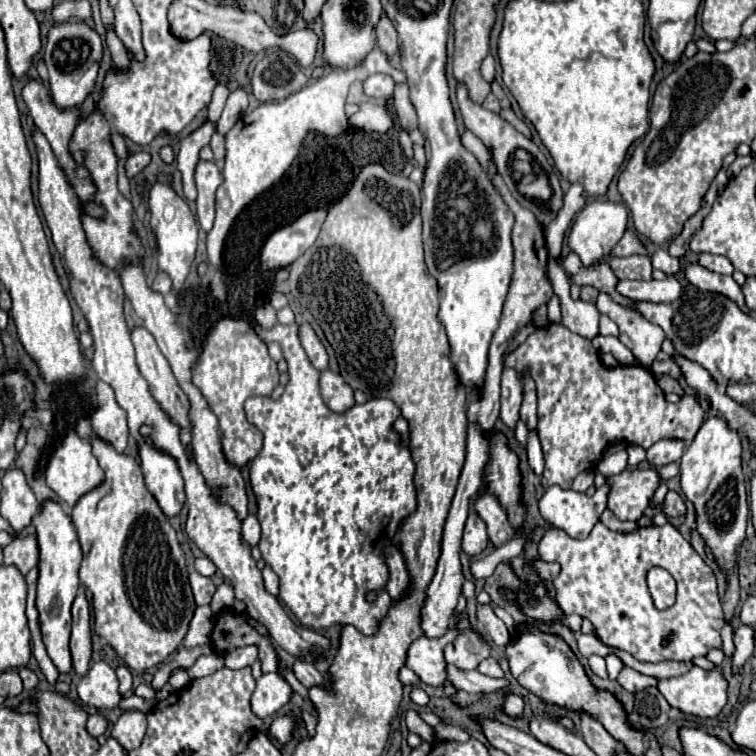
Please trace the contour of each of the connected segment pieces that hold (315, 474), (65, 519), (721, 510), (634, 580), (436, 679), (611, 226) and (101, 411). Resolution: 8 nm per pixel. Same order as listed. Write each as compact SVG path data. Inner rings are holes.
M276 324L272 330L264 330L262 326L256 326L256 332L260 334L260 338L264 342L276 340L276 342L282 344L282 352L284 352L284 358L288 360L288 372L290 372L290 382L286 384L286 390L284 390L284 394L278 400L270 398L270 396L252 396L244 404L248 422L254 424L264 434L264 446L260 450L260 454L250 464L250 484L252 484L252 490L256 494L256 502L258 502L256 516L258 516L258 522L262 526L262 538L260 538L258 548L262 552L264 562L270 564L270 568L280 578L280 596L278 598L284 602L284 606L290 608L290 612L300 620L302 626L320 630L320 628L330 628L330 626L336 626L336 624L340 624L340 626L350 624L350 626L358 628L364 634L376 634L378 628L380 628L380 622L388 616L388 610L392 606L392 598L384 590L384 586L386 586L386 582L390 578L388 564L386 564L386 548L392 546L392 540L396 536L398 524L402 524L404 518L408 518L416 510L416 486L414 486L414 470L416 470L416 466L414 466L414 460L410 456L410 450L406 446L402 446L402 438L394 430L394 420L400 416L400 408L390 398L368 398L364 404L354 404L352 408L348 408L342 414L332 412L324 404L324 400L320 396L318 370L308 360L304 360L304 350L300 348L300 340L296 336L296 324L292 324L292 326ZM368 590L376 590L378 592L376 602L366 602L364 594Z
M44 500L40 512L32 518L32 524L36 528L38 538L38 550L40 550L40 562L38 562L38 596L36 596L36 608L38 608L38 624L42 642L48 650L50 660L56 664L60 674L72 674L72 656L70 656L70 606L80 586L80 562L82 562L82 550L76 536L76 528L70 520L70 516L64 512L64 508L54 500Z
M710 416L680 458L680 486L684 496L694 504L696 532L714 554L716 564L726 572L734 570L738 550L746 538L748 502L740 454L742 446L738 432L730 430L728 424L724 424L724 420L718 416Z
M602 522L594 526L586 540L570 538L560 528L550 528L538 544L540 558L546 562L558 562L562 566L558 578L552 582L556 588L556 602L564 614L580 614L594 624L596 636L612 648L632 654L640 662L662 662L662 660L692 660L706 656L712 648L722 648L720 630L724 626L724 610L716 590L716 576L712 568L694 552L684 536L668 522L664 526L636 528L634 532L622 534L608 530ZM650 568L664 568L676 580L678 594L674 606L658 610L650 596L646 574Z
M460 595L458 603L455 608L455 618L453 620L450 630L436 638L436 640L428 640L424 636L420 636L418 640L412 642L410 650L408 650L408 658L406 658L406 666L410 670L414 670L418 674L418 678L428 684L428 686L436 686L436 688L442 688L446 678L448 678L448 672L446 672L446 662L444 662L444 646L454 640L458 634L462 633L456 624L460 621L460 616L465 612L467 599Z
M594 200L584 206L584 210L576 216L570 232L568 232L568 246L572 252L576 252L582 264L592 264L594 260L606 258L612 248L618 244L626 230L628 222L628 208L624 204L614 204L608 200Z
M108 384L96 386L96 412L92 416L92 434L108 442L118 454L128 444L128 426L124 410L116 404L114 392Z

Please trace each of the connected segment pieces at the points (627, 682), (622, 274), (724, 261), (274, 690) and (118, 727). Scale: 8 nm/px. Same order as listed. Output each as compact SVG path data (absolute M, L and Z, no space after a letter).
M624 668L620 674L618 674L618 684L628 690L628 692L638 692L638 690L644 690L648 686L656 686L658 680L652 678L652 676L644 676L632 668Z
M628 256L628 258L608 258L612 272L620 280L650 280L652 264L648 256Z
M700 254L700 266L718 272L718 274L732 274L734 266L726 256L714 256L714 254Z
M276 672L276 674L262 674L262 678L256 682L254 694L252 694L252 712L264 720L272 714L276 714L290 698L292 688L290 684Z
M126 710L114 724L112 738L116 738L120 746L130 752L142 744L144 732L146 732L146 714L138 710Z

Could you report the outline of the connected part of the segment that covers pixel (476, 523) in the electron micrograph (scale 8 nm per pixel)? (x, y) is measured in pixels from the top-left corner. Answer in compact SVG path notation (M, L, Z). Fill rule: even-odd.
M472 510L468 520L466 520L466 528L464 528L464 538L462 538L462 550L468 556L476 556L480 554L488 544L488 534L486 534L486 524L484 520Z

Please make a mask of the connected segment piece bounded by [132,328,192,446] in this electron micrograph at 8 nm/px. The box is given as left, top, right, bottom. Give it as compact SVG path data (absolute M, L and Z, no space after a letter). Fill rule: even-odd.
M144 328L132 330L132 342L134 342L134 348L136 348L136 364L138 364L140 372L142 372L142 376L146 378L146 382L148 382L148 386L152 390L154 400L160 404L162 412L180 428L180 440L182 440L182 444L190 446L192 444L192 422L190 422L190 416L188 416L188 412L190 412L190 400L184 394L184 390L180 388L178 380L172 376L168 360L164 360L164 354L156 346L156 340L154 340L154 336L148 330L144 330Z

